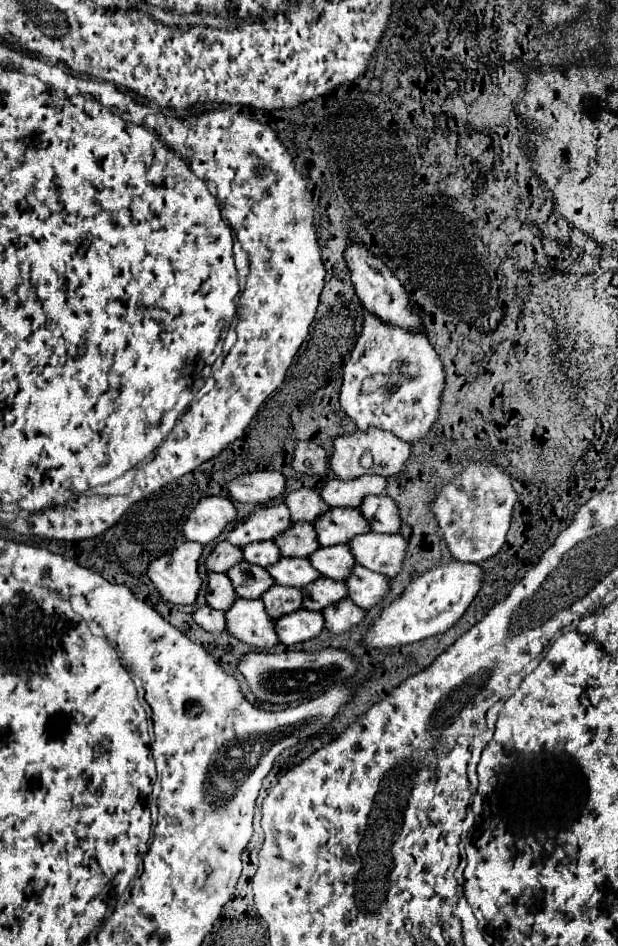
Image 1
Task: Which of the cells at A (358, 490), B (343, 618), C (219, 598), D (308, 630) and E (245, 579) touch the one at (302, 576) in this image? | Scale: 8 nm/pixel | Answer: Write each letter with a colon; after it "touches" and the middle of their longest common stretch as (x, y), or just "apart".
A: apart
B: apart
C: apart
D: apart
E: touches (271, 575)

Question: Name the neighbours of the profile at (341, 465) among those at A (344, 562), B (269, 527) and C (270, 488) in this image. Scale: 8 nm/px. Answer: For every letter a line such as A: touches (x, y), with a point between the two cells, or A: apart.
A: apart
B: apart
C: apart

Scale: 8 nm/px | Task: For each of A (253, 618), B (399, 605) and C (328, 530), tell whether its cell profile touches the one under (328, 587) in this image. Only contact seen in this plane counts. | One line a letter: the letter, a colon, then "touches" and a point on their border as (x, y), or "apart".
A: apart
B: apart
C: apart

